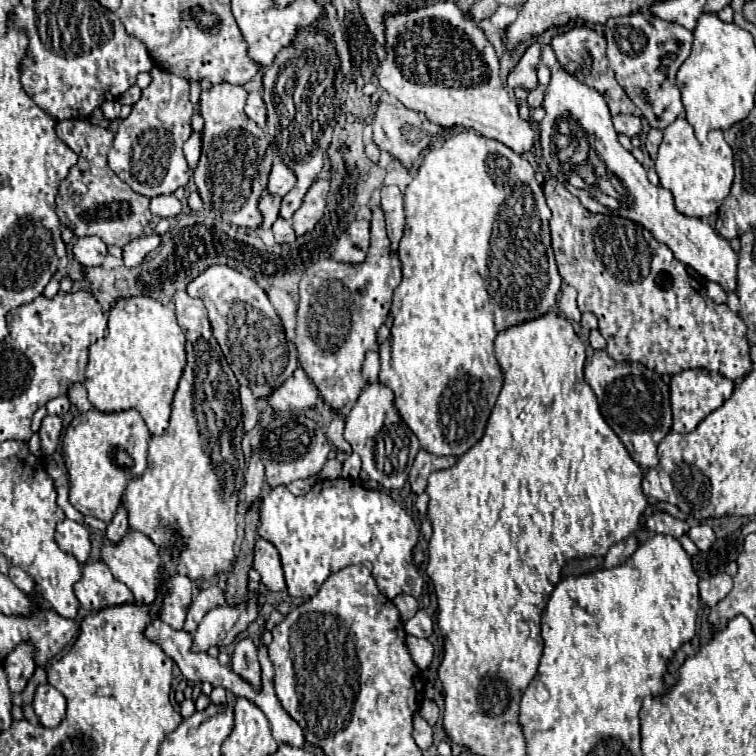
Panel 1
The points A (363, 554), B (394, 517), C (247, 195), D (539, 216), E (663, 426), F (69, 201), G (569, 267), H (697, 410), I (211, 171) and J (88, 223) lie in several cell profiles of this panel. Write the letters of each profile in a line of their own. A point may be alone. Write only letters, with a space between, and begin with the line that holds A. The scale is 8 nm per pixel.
A B
C I
D
E
F J
G
H

